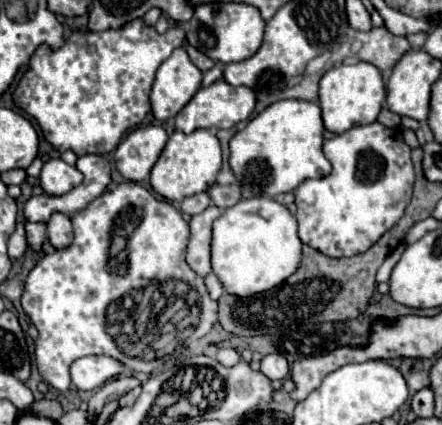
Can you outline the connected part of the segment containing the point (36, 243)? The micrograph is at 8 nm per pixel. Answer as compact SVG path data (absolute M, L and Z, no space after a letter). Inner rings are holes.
M26 223L28 249L32 249L34 253L40 253L46 239L48 239L48 233L46 233L46 225L44 223Z

